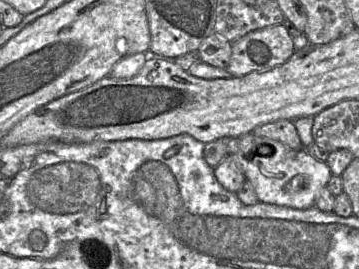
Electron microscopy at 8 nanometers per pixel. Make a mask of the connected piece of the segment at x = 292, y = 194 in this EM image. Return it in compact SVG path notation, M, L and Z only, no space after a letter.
M254 133L218 140L226 140L228 154L237 156L246 180L252 184L262 203L301 210L310 208L315 206L319 190L327 185L332 175L326 162L317 160L305 149L294 150Z

